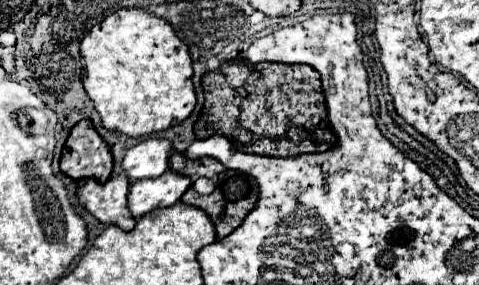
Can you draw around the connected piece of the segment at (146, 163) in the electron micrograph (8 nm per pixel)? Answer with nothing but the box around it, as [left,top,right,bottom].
[121,137,171,183]

